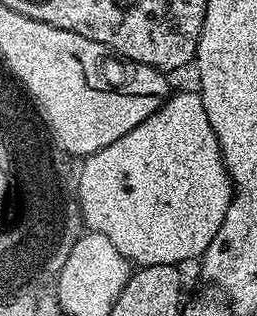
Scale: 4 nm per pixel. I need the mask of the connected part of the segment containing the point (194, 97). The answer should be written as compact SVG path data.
M194 89L183 90L180 94L172 93L167 101L163 103L163 106L153 112L153 116L141 120L141 124L137 124L132 130L127 130L125 133L116 136L113 144L86 155L82 162L83 167L79 170L77 183L84 227L88 231L107 237L108 240L113 240L117 252L121 252L121 256L125 256L136 267L156 266L157 264L179 266L184 264L183 262L189 261L190 258L198 259L205 252L205 248L209 248L221 220L225 220L227 205L233 197L233 183L227 177L226 168L223 167L223 154L219 151L219 141L209 124L209 116L205 116L205 104L199 99L198 93Z

